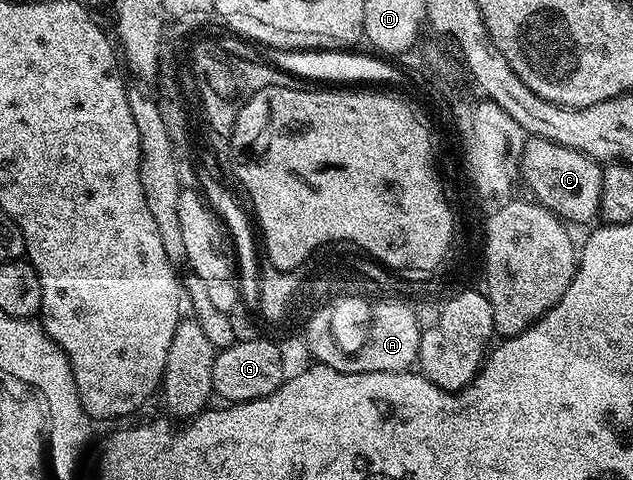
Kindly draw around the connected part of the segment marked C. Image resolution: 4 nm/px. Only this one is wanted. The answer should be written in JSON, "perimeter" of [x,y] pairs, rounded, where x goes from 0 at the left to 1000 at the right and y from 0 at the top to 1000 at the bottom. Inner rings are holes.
{"perimeter":[[[836,285],[831,288],[823,319],[820,365],[826,377],[829,371],[829,381],[836,388],[834,404],[894,467],[935,467],[946,448],[946,410],[953,394],[949,350],[951,342],[918,315],[877,302],[863,290]]]}

